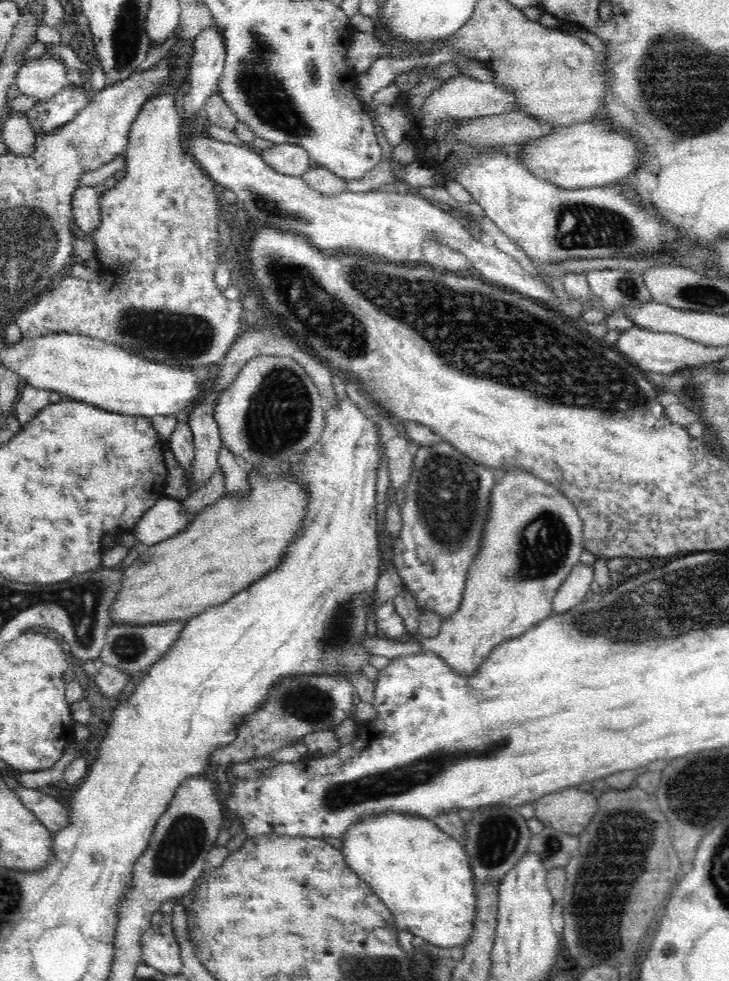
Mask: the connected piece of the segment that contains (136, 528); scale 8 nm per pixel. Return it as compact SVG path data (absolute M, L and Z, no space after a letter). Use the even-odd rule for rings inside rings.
M164 492L156 504L140 516L130 532L142 546L152 546L184 530L192 518L182 511L179 500Z

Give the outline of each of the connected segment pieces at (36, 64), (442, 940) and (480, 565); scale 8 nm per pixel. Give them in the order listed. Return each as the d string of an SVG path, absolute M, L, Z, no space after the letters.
M43 56L23 64L16 77L18 90L36 103L48 101L60 93L69 83L64 63Z
M384 814L364 819L344 840L343 855L348 866L372 888L390 910L398 930L411 932L440 948L465 948L475 931L478 894L464 844L445 834L434 821L404 814Z
M525 468L504 470L500 482L494 484L488 504L488 520L484 524L484 536L480 552L476 552L468 571L464 594L456 612L442 619L440 632L432 638L422 638L421 646L441 656L454 670L464 676L472 674L484 656L508 638L520 636L538 621L551 614L553 600L570 571L581 562L585 542L584 521L572 506L572 502L540 477Z

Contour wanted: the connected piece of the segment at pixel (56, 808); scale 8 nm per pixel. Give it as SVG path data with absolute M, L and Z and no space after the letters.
M21 788L20 793L24 806L30 809L34 816L46 826L46 829L52 830L52 833L58 833L64 828L68 828L70 824L74 824L71 820L72 807L64 806L56 798L39 792L39 790L32 790L29 788Z

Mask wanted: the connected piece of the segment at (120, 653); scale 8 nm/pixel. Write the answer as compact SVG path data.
M166 620L154 624L126 624L112 621L107 628L105 645L100 657L106 665L113 664L134 677L144 667L150 667L160 660L162 654L168 652L179 639L186 623L186 620Z

